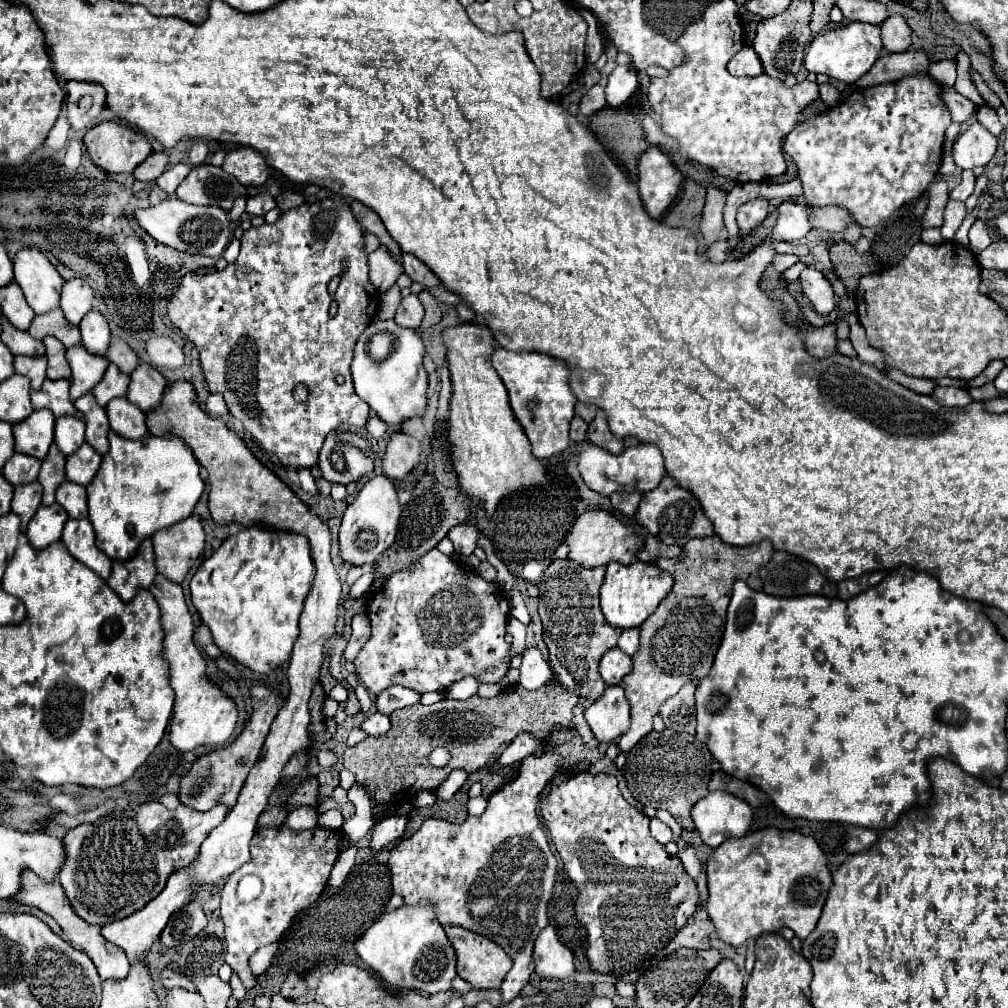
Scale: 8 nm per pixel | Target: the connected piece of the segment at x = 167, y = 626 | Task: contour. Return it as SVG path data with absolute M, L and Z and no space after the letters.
M158 573L150 585L150 593L156 597L162 611L162 625L166 631L164 657L170 663L170 683L176 691L174 715L170 721L170 741L178 751L190 751L200 745L224 745L236 727L238 711L234 701L206 679L206 661L192 641L194 623L192 615L188 613L182 587Z

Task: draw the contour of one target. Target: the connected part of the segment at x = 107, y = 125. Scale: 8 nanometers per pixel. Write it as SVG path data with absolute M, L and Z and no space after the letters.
M104 121L86 131L84 145L92 163L106 173L132 173L152 153L142 133L116 121Z

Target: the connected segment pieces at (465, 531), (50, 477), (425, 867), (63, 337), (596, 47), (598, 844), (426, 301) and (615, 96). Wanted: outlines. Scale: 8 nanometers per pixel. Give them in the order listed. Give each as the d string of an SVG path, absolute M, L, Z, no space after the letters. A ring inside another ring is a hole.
M456 525L448 537L452 539L454 543L454 549L456 553L460 555L472 555L472 551L476 549L476 541L478 541L478 531L474 527L468 527L468 525Z
M52 443L48 455L42 461L42 469L40 469L40 475L38 475L38 481L44 487L42 505L52 505L54 503L54 491L56 491L56 487L66 481L64 465L66 465L64 453L56 447L56 443Z
M554 751L526 757L520 763L518 775L488 799L488 809L484 811L484 815L468 817L462 825L440 819L426 819L420 831L400 841L390 851L388 859L388 867L392 871L392 889L394 893L402 895L406 903L418 905L420 901L432 901L436 905L438 921L444 927L464 927L478 935L484 935L504 947L504 951L512 957L514 967L500 987L502 1005L508 1005L512 999L516 999L520 995L520 989L528 983L530 971L534 971L534 941L544 925L548 925L546 911L556 881L556 857L552 855L548 837L540 825L536 803L540 801L544 785L556 775L560 767L562 755Z
M60 307L52 309L44 315L36 315L28 333L36 339L44 339L46 335L52 335L58 341L62 341L66 347L72 347L72 345L80 343L80 329L64 317Z
M580 9L580 15L586 19L588 23L588 41L586 41L586 55L588 55L588 63L596 63L600 59L600 55L604 53L604 43L602 43L602 35L598 33L598 21L590 11Z
M578 773L552 787L540 807L544 825L564 863L564 871L578 887L576 917L586 929L586 957L590 967L596 973L608 973L614 977L636 971L642 961L662 951L694 915L698 905L694 879L684 871L678 855L668 853L664 845L650 835L650 817L642 815L622 797L614 775Z
M428 289L420 291L418 293L418 299L422 301L424 309L426 309L426 315L424 315L424 321L422 321L422 327L420 331L426 331L430 327L434 327L440 319L442 319L442 307L440 307L440 301L432 297L432 293L428 293Z
M618 65L608 77L606 103L610 107L624 105L630 99L630 95L636 91L636 87L638 87L636 69L632 69L632 65Z

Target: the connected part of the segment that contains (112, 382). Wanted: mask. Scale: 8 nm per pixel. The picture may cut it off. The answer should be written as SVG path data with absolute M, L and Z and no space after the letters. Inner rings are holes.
M108 365L102 381L92 389L98 405L106 407L106 403L114 397L124 397L126 389L128 389L128 381L130 377L126 373L122 373L116 365Z

